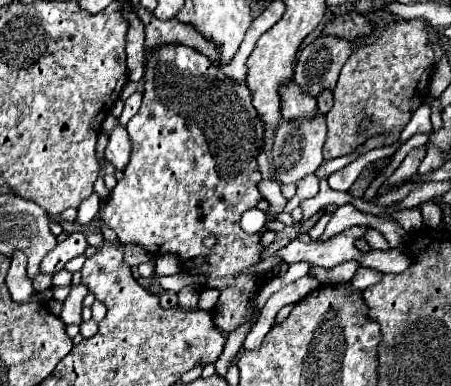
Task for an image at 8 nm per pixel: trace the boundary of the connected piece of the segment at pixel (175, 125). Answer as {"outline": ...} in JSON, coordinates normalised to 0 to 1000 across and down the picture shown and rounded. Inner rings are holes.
{"outline":[[[386,114],[359,119],[324,155],[319,259],[306,295],[284,316],[284,347],[293,363],[288,425],[200,585],[213,601],[235,585],[262,606],[266,627],[310,632],[337,663],[381,653],[395,658],[408,684],[421,684],[430,663],[452,663],[457,684],[430,705],[461,720],[452,741],[488,751],[488,777],[470,819],[475,845],[492,860],[514,860],[541,829],[568,834],[572,808],[550,808],[550,798],[581,731],[568,715],[537,710],[537,699],[572,684],[581,653],[576,606],[545,606],[532,591],[532,560],[581,518],[568,487],[581,461],[568,430],[568,404],[585,383],[585,321],[559,280],[554,233],[541,212],[528,218],[497,197],[483,166],[430,124]],[[461,606],[475,606],[483,622],[475,642],[448,637],[448,622]]]}

